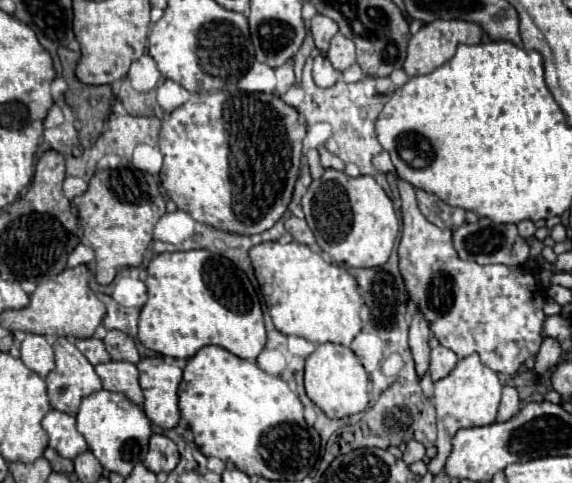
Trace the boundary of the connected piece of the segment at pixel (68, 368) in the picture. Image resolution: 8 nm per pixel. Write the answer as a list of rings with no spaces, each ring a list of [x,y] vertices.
[[[59,337],[53,345],[53,351],[55,351],[55,369],[47,375],[47,395],[49,395],[49,403],[53,409],[59,409],[59,411],[65,411],[69,415],[77,415],[77,409],[79,409],[79,403],[83,397],[95,393],[95,391],[101,391],[103,385],[101,385],[101,379],[99,375],[95,373],[93,365],[87,361],[87,357],[73,345],[69,343],[65,337]]]

